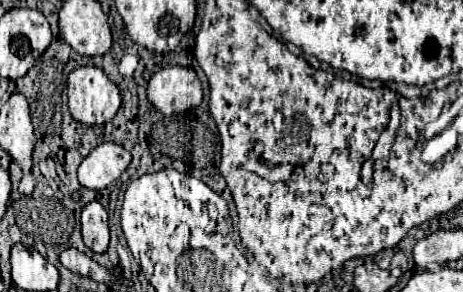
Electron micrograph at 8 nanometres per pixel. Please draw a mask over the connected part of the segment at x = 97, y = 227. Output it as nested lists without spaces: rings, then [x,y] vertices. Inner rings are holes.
[[[89,202],[81,212],[83,242],[93,252],[105,252],[109,246],[109,216],[99,202]]]

